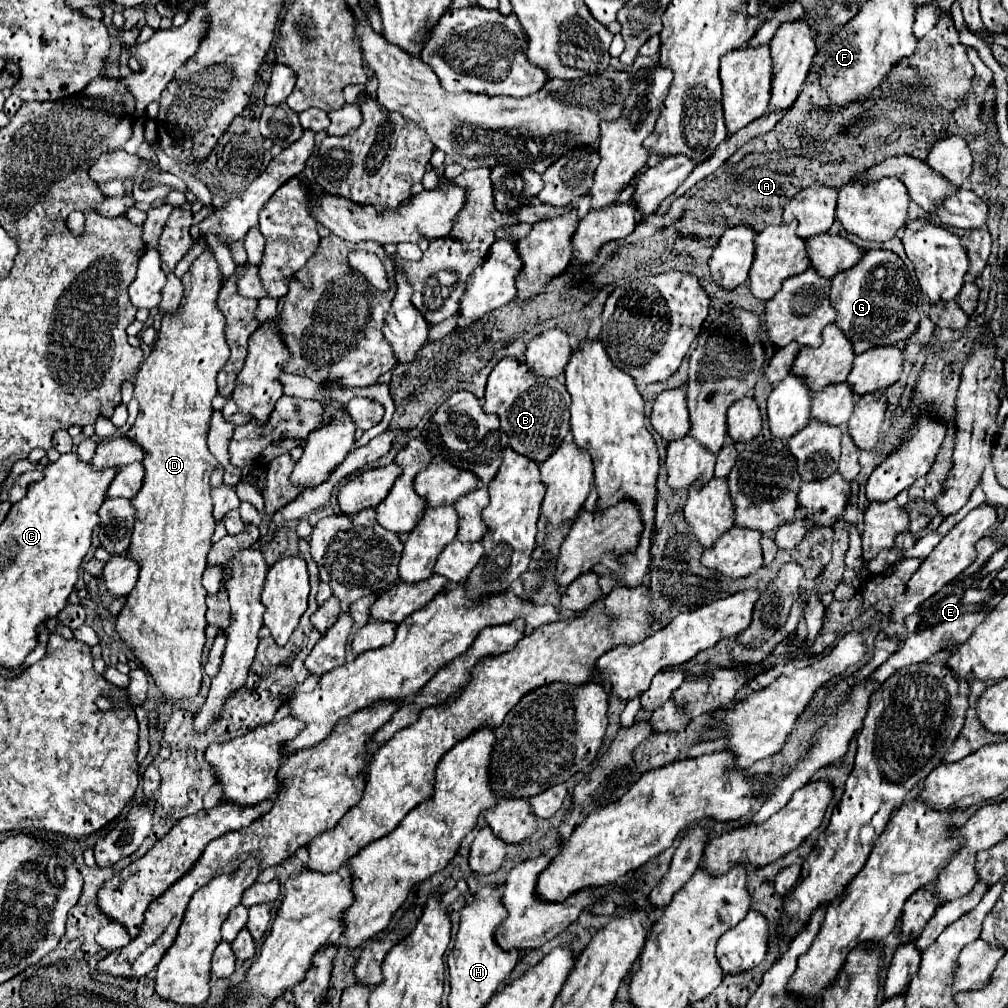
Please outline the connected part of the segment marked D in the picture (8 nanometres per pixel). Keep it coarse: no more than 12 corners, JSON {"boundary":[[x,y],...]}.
{"boundary":[[211,250],[137,370],[145,452],[115,630],[165,700],[201,688],[207,448],[229,360]]}

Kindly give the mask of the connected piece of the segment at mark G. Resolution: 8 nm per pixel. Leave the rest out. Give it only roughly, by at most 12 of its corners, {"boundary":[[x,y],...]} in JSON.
{"boundary":[[867,250],[831,280],[855,354],[919,328],[917,276]]}

